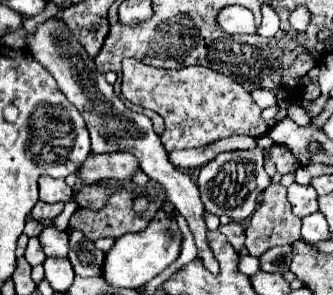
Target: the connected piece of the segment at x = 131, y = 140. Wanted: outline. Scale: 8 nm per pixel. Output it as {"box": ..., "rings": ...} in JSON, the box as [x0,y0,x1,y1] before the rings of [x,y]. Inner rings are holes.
{"box":[27,18,219,274],"rings":[[[49,18],[45,22],[41,22],[35,30],[35,34],[27,34],[27,50],[31,52],[31,56],[43,66],[47,68],[47,72],[55,78],[59,90],[65,94],[65,98],[81,112],[89,136],[91,136],[91,150],[95,154],[103,154],[103,152],[131,152],[137,160],[141,170],[155,182],[159,182],[167,194],[167,200],[175,206],[177,214],[181,214],[187,220],[187,226],[195,238],[197,244],[197,260],[201,260],[201,264],[211,272],[217,274],[219,264],[213,258],[213,252],[209,250],[207,244],[207,226],[203,220],[203,202],[199,198],[199,190],[197,184],[187,176],[181,174],[169,160],[167,160],[167,152],[161,146],[159,136],[153,132],[151,128],[151,120],[143,114],[131,112],[123,100],[113,92],[113,86],[105,80],[105,76],[101,72],[95,70],[93,62],[89,60],[89,56],[85,54],[83,46],[79,44],[79,40],[71,34],[71,30],[65,26],[63,20],[59,18]]]}

